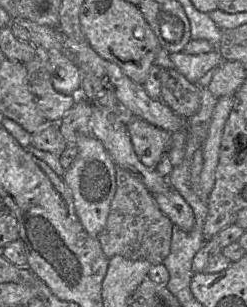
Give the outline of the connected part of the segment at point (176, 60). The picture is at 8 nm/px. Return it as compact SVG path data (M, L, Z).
M217 49L203 54L170 53L169 59L177 72L192 84L195 84L209 70L216 68L223 62Z

